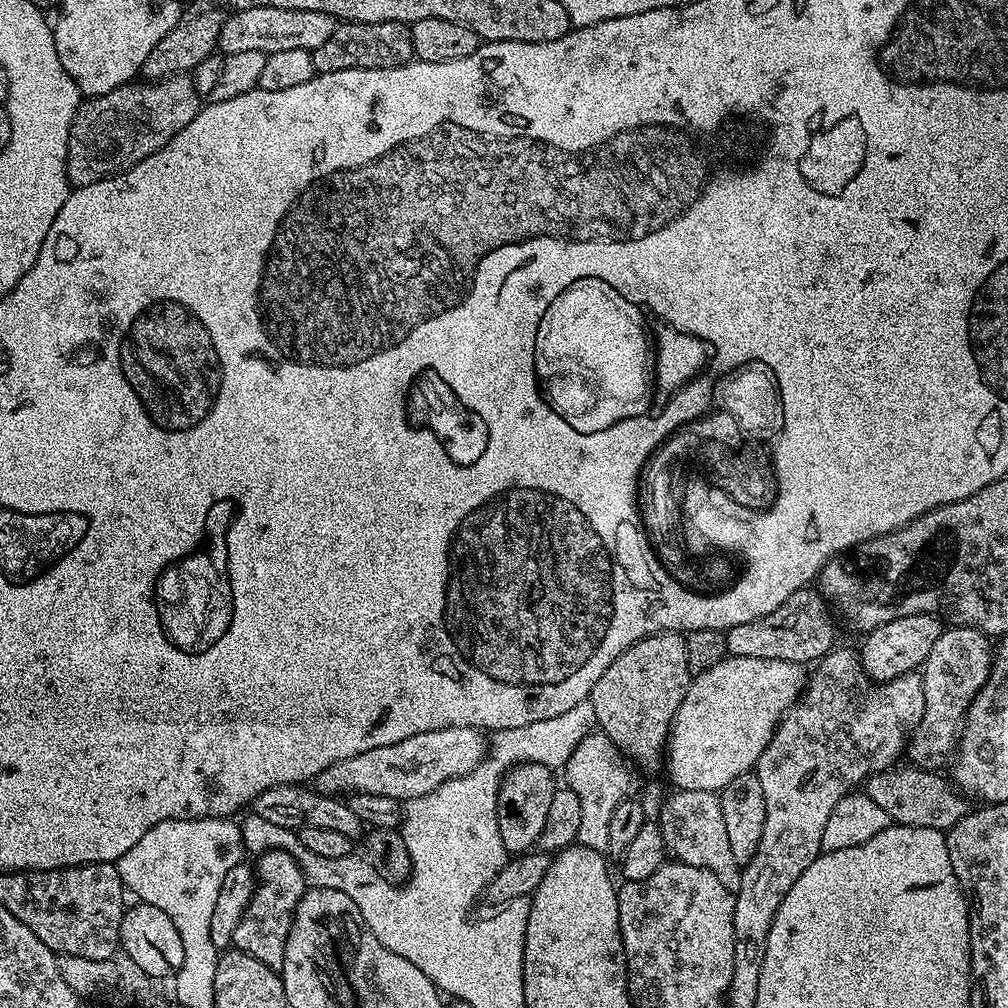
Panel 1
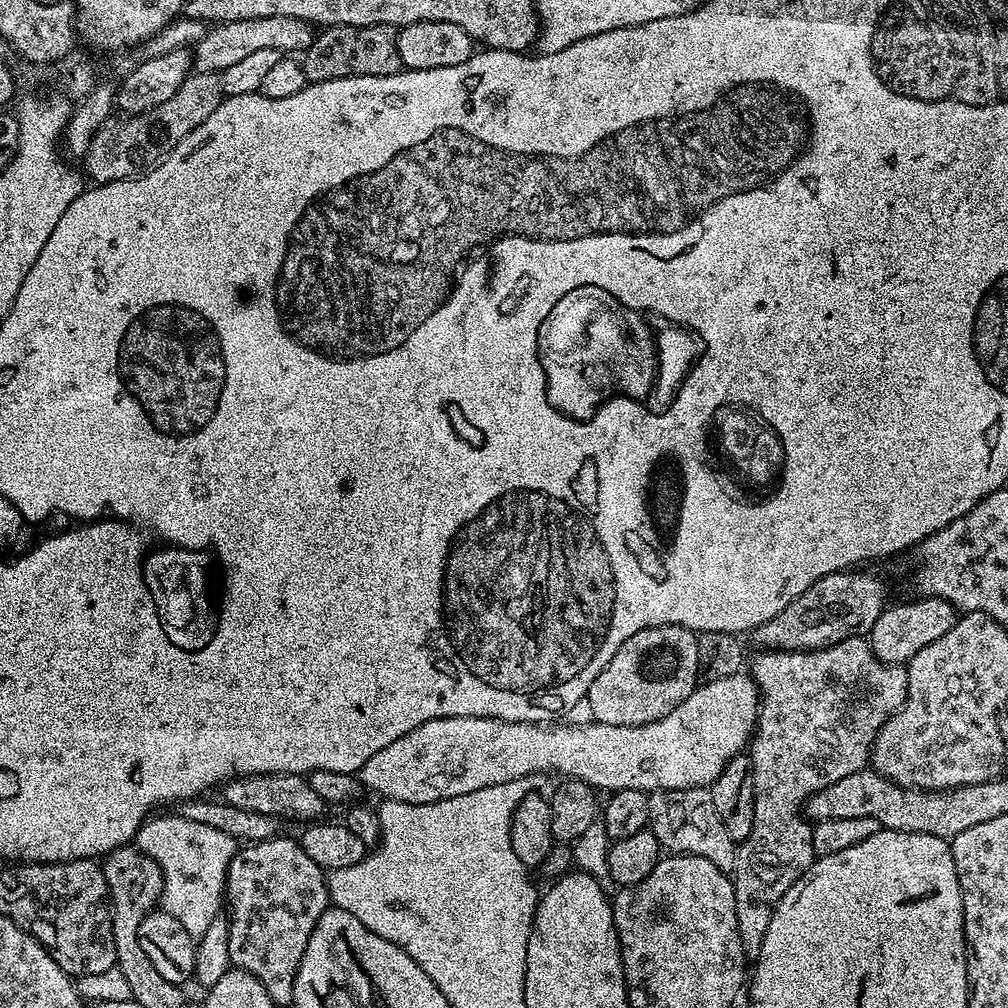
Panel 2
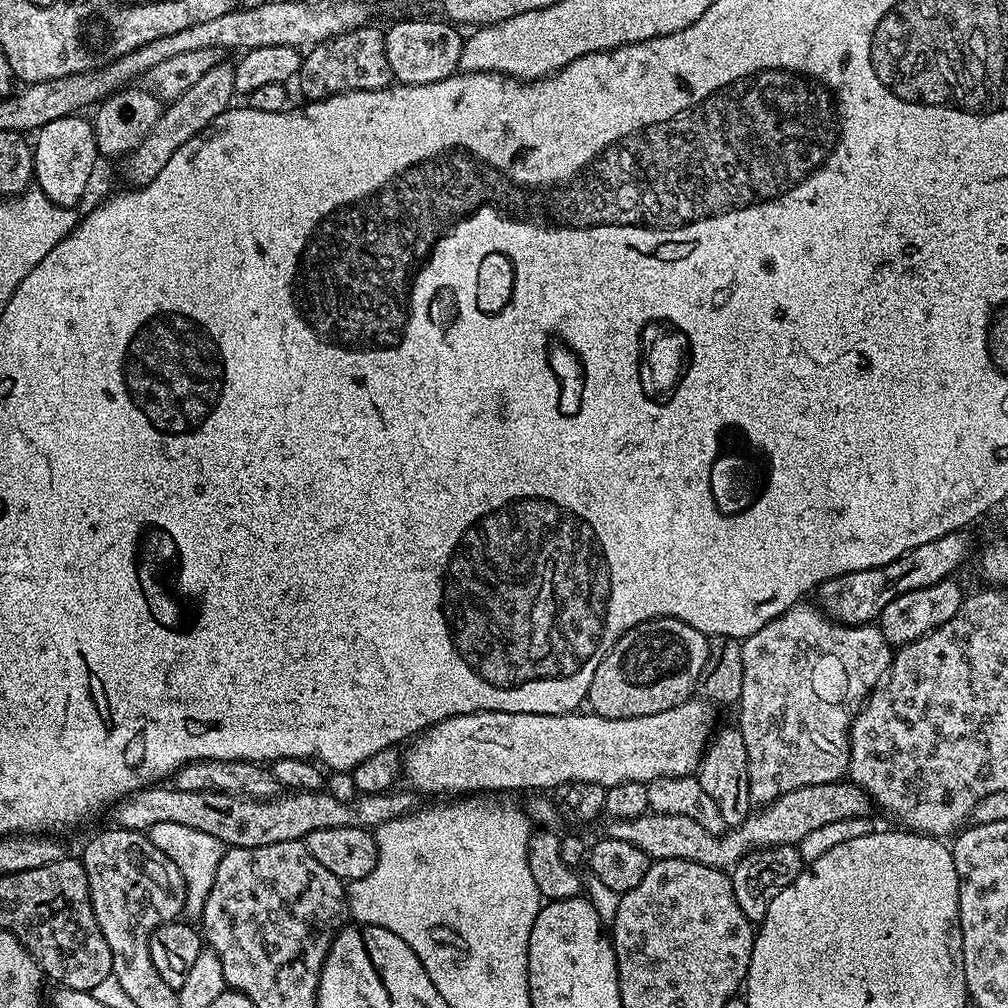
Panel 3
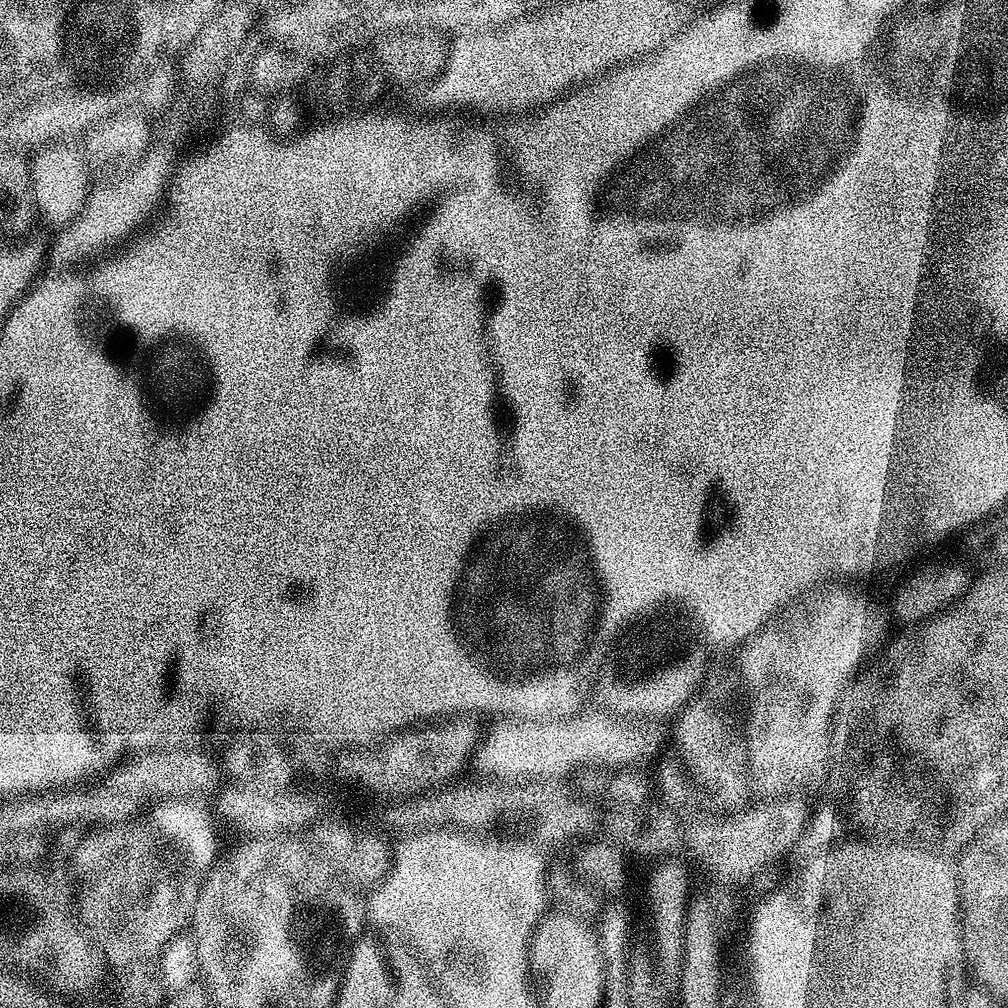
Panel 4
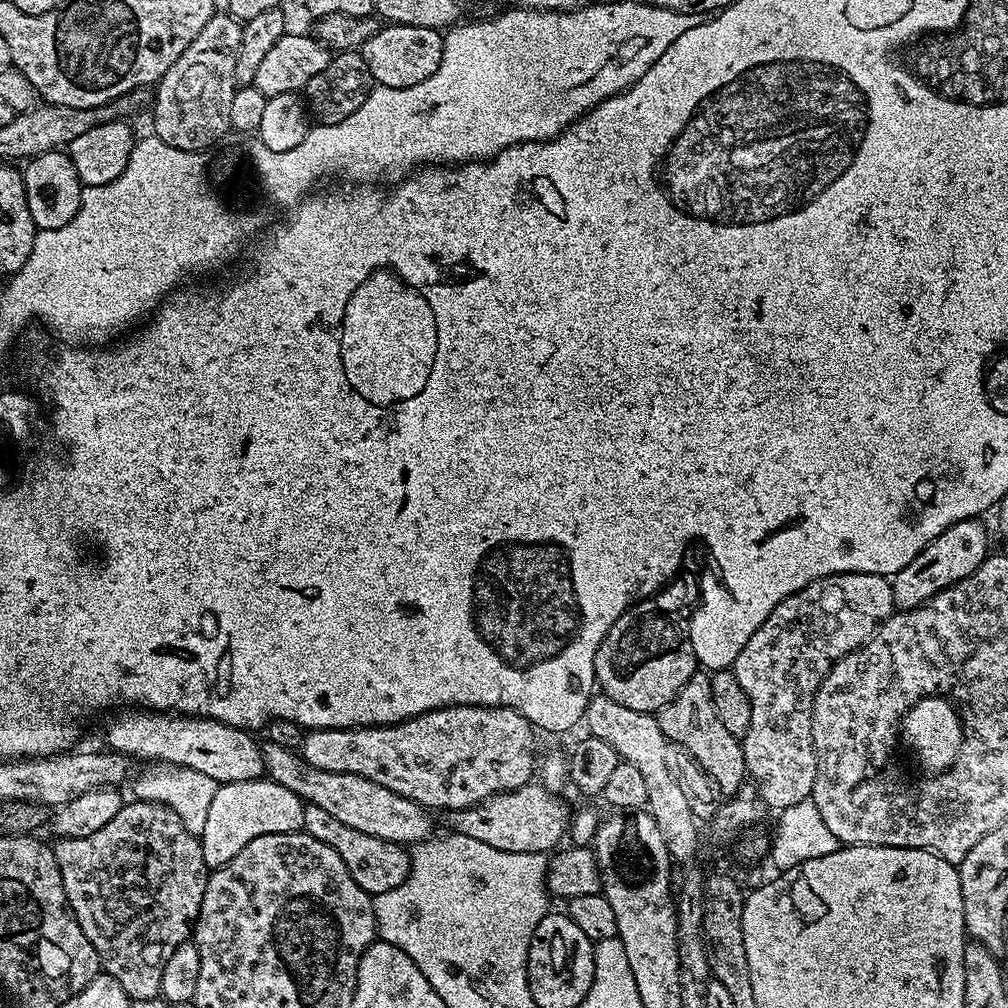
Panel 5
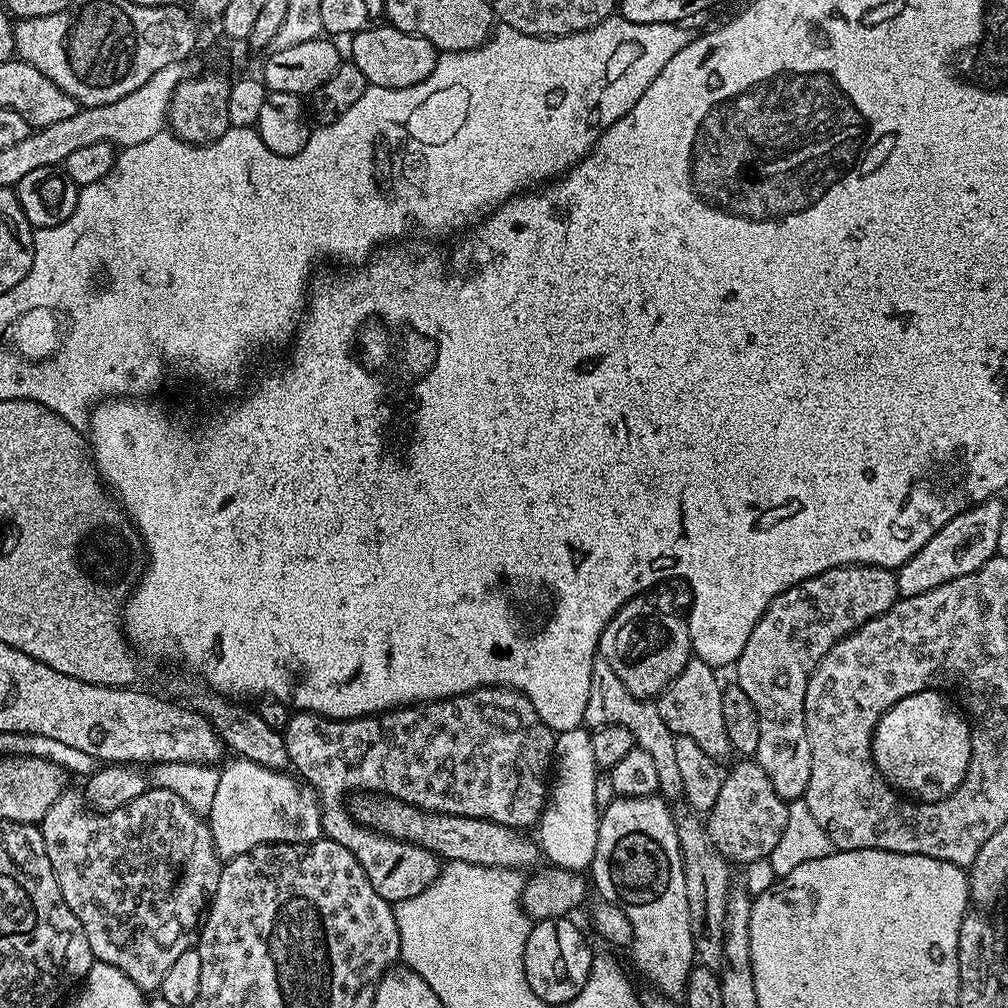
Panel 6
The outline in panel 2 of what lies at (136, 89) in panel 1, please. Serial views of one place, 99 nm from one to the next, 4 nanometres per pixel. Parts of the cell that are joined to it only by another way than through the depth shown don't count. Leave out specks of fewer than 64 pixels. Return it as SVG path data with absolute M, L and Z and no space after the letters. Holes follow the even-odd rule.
M193 71L182 86L178 86L177 92L167 102L162 102L162 106L154 106L154 110L146 110L137 116L105 120L90 142L90 150L86 150L82 158L87 179L96 184L109 184L115 180L143 176L149 168L156 167L165 156L170 155L174 146L186 138L186 134L202 126L202 122L218 110L221 99L219 75Z

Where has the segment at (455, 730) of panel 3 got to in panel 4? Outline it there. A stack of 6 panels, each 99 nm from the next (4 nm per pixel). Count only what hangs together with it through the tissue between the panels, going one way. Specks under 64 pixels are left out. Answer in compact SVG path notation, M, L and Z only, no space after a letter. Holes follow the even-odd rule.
M608 714L584 715L565 716L562 720L497 719L497 724L481 735L470 757L471 767L476 767L481 777L493 780L556 782L577 768L599 766L619 770L625 766L640 766L660 748L660 736L652 729L655 727L631 728L628 725L631 723Z

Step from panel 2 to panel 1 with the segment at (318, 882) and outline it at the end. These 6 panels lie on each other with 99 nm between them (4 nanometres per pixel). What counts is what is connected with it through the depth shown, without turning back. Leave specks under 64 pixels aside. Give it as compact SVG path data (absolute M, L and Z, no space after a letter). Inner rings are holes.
M269 848L267 852L259 853L257 860L260 861L254 864L256 889L250 898L250 906L246 906L238 926L234 926L232 948L279 970L284 961L286 938L294 922L296 907L306 891L306 881L298 862L282 850Z

